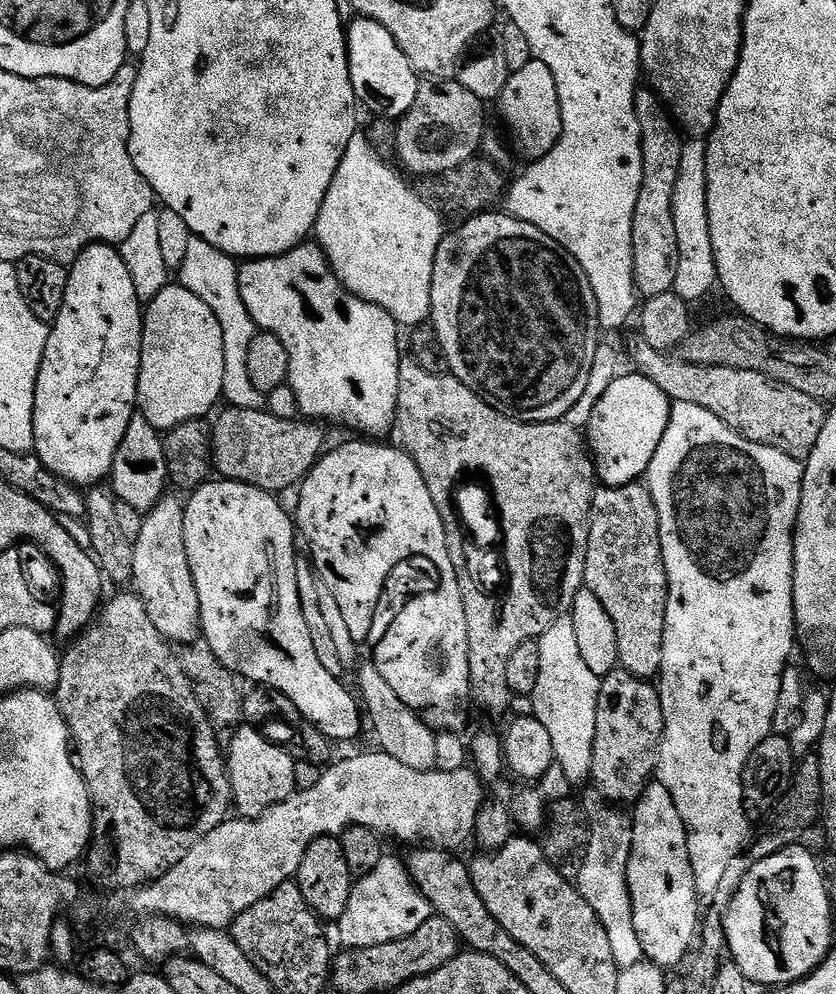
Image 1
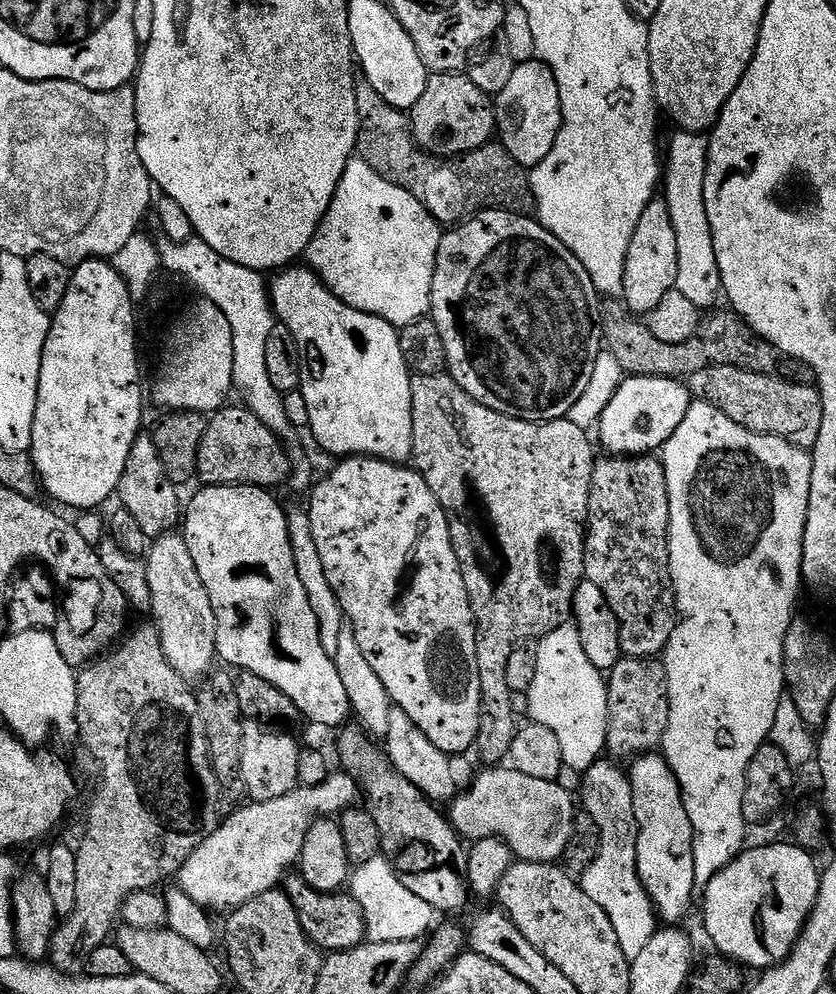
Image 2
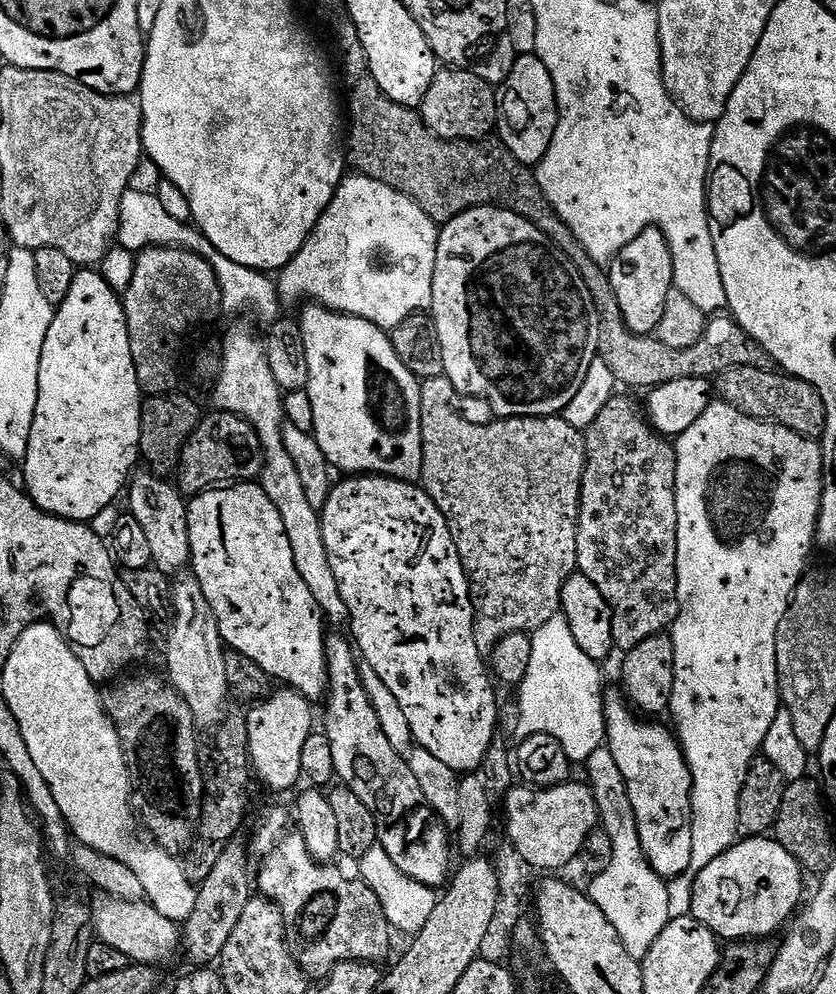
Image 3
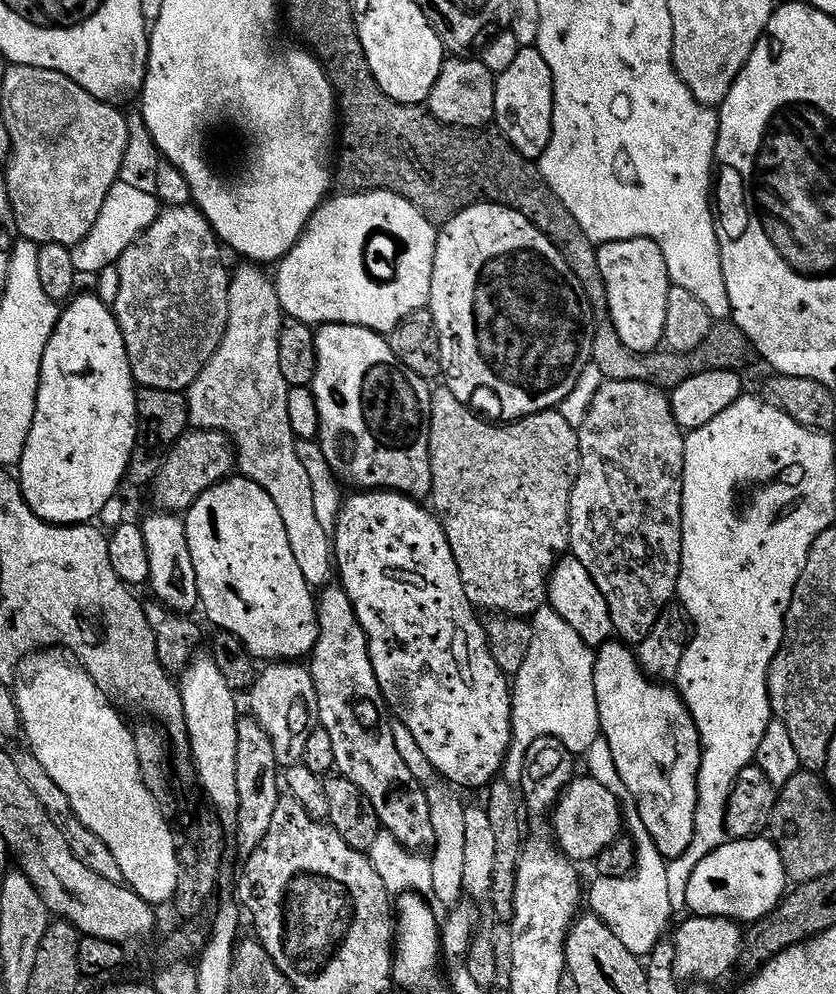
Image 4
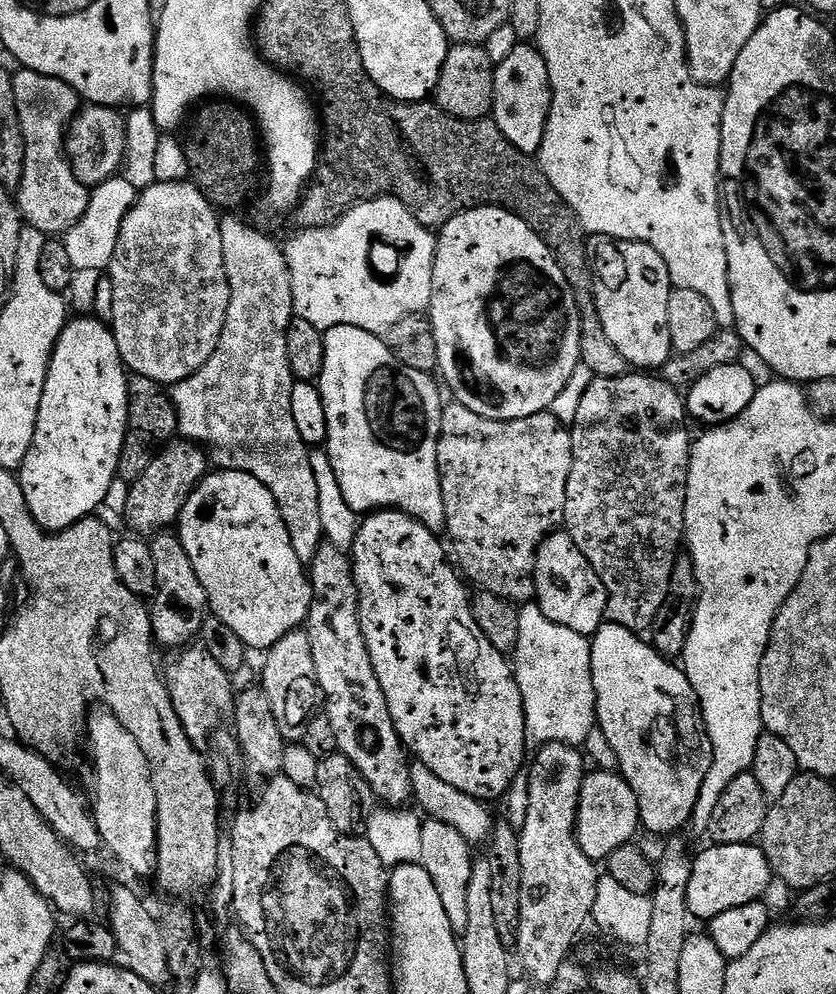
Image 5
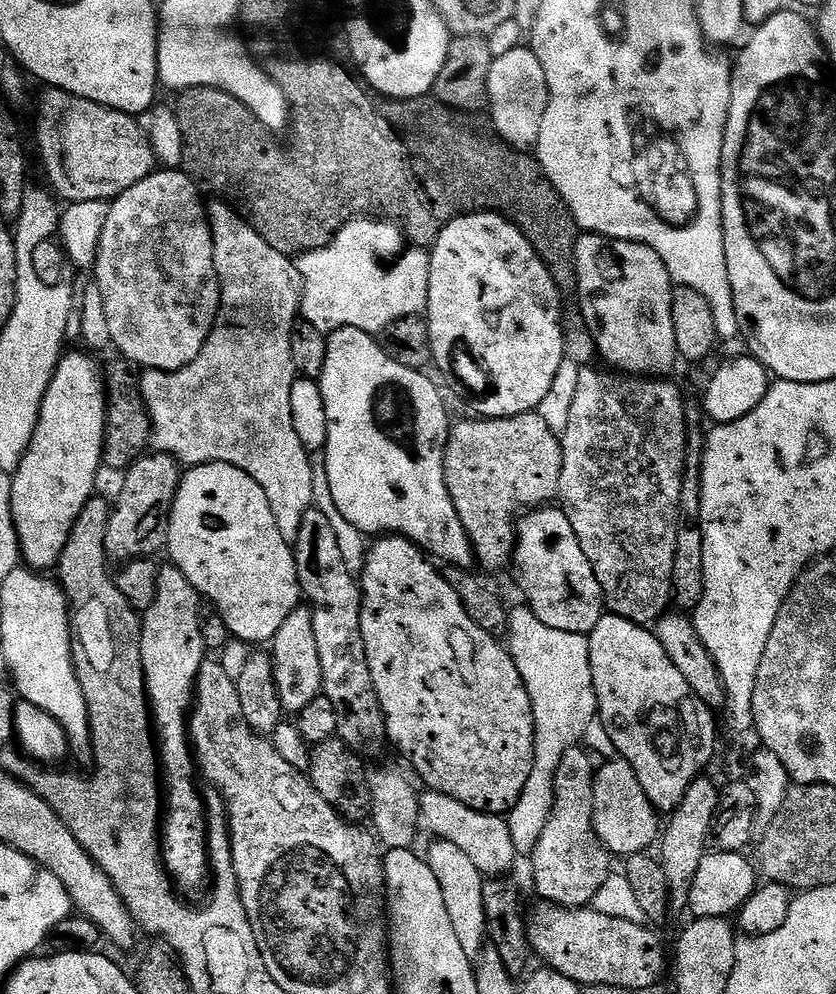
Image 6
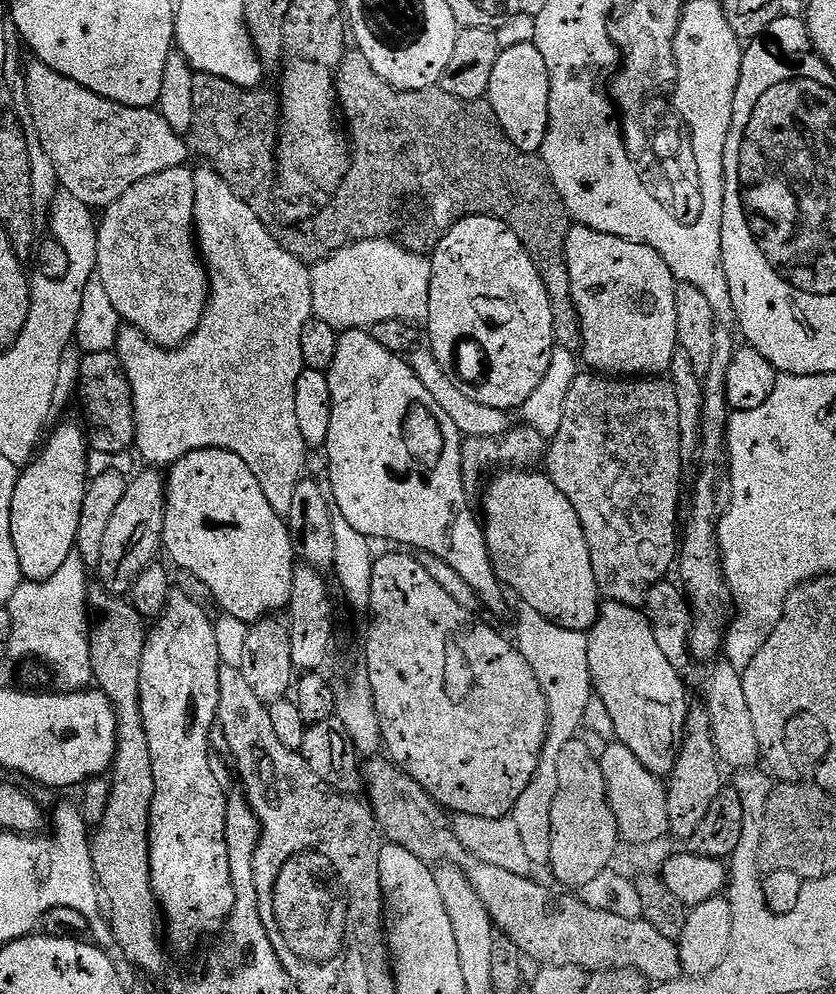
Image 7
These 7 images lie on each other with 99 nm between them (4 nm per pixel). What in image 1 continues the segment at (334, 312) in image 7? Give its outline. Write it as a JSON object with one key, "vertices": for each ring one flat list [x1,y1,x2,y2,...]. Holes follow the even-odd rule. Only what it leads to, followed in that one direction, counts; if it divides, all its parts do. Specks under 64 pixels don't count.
{"vertices":[[357,134,350,146,346,146,338,174,334,174,330,190,326,190,326,202,322,202,322,210,318,214,314,240,326,254,328,264,336,277,344,283,347,292,352,292,374,306,382,306,386,314,395,318,397,325,420,326,432,314,430,290,434,258,446,235,446,220,424,201,417,189,415,192,403,180,405,177,399,171,396,173,390,165,384,164,383,158,375,151,379,152,364,134]]}

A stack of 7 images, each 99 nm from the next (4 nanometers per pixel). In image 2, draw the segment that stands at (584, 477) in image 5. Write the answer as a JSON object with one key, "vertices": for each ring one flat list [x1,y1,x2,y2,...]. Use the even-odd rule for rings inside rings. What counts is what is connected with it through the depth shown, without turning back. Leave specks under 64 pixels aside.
{"vertices":[[655,455,597,459,584,537,584,575,594,582,594,586,598,586,598,590,602,590,602,594,606,594,610,610,614,610,620,623,620,650,625,657,633,656,639,660,659,657,676,629,678,613,670,570,669,526,670,498,666,490,666,470]]}

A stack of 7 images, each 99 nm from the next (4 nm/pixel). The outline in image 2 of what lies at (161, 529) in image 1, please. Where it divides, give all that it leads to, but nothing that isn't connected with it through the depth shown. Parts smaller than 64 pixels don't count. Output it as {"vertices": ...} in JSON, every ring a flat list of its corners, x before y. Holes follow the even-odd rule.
{"vertices":[[183,535,155,537,146,553,146,563,152,595,150,615,160,631,162,650,166,650,170,666,185,678,207,677,213,671,212,663,218,660,214,606,210,606,210,594,206,594,206,586,202,586,198,566,194,566,194,558,190,558]]}

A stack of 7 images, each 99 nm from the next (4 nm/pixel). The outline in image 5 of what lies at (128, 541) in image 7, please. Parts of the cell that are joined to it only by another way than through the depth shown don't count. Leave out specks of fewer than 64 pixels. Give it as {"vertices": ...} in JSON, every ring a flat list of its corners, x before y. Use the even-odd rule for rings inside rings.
{"vertices":[[183,438,173,439,160,449,160,453,153,458,150,466,142,473,128,491,128,501,124,504,124,520,133,528,135,535,140,538,151,538,165,530,171,529,179,521,180,512,186,506,190,494,204,481,210,471,210,456,201,445,194,444]]}

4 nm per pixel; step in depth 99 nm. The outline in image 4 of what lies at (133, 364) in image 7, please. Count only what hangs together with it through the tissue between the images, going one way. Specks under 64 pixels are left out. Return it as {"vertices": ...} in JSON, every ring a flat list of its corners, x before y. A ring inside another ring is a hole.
{"vertices":[[244,262,241,265,241,268,237,272,235,269,228,286,230,310,228,311,226,334,222,338,222,342,218,346,214,358,210,358,210,362,206,362,202,374,198,374,198,378,194,378,194,382,187,390,188,418,197,428,212,428,215,432,226,433,232,439,232,445,236,448,236,468,239,475,254,481,258,486,262,486,262,490,266,490,266,494,270,494,270,498,274,498,274,506,278,506,278,514,282,514,282,526,286,526,286,538,290,538,290,550,294,553,298,567,302,569,302,578,306,578,306,582,313,590,320,590,334,576,334,540,330,533,322,530,322,526,318,523,318,514,314,510,314,486,310,486,310,477,306,475,306,466,302,466,302,462,296,453,297,436,294,430,291,429,289,403,287,401,289,387,286,378,282,378,282,365,278,363,278,334,282,330,286,317,282,306,278,302,278,290,276,289,273,277,269,273,267,276,264,273,267,271,263,267,257,266,252,262]]}

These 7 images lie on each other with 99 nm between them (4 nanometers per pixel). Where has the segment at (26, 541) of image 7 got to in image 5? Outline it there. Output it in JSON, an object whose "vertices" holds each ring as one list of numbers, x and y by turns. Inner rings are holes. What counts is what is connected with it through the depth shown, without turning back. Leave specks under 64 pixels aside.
{"vertices":[[91,315,84,316,81,320,65,323,62,334,52,351,52,360,48,364,48,373,46,374,46,386,42,394,42,406,38,406,38,418,34,426,34,442,30,442,30,450,18,469,18,479,22,486,22,494,26,506,30,510,32,517,40,523,40,527,45,532,51,534,54,532,63,532,72,524,77,524,79,520,89,519,92,512,108,496,108,491,112,488,112,483,118,480,118,462,122,454,124,439,128,433,128,377,129,373,124,366,124,359,120,357,118,342,114,338,111,327,105,321,93,318]]}

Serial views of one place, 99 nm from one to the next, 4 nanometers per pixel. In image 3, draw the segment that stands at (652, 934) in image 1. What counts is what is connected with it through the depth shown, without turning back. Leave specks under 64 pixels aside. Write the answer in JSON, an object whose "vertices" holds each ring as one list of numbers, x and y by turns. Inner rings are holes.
{"vertices":[[609,687,607,691,604,693,604,734,606,737,606,746,610,750,610,754,614,758,614,762,618,762,618,770,622,770,622,778,626,782,626,790,628,791,628,797,630,798,630,806,634,806,634,818,636,819,636,825,638,826,638,838,642,842,642,850,646,854,646,858,650,862,650,866,652,867,659,876,663,876,665,881,673,880,676,876,681,876,686,869,690,866,690,849,694,847,694,838,692,837,692,779,690,778,690,770,688,769,688,763,686,762,686,758,684,757,684,751,680,749,680,741,676,739,675,735,671,731,668,732,666,729,663,728,662,725,656,724,660,722,653,722,651,719,648,718,641,718,633,709,630,707,623,691,619,687,611,688]]}

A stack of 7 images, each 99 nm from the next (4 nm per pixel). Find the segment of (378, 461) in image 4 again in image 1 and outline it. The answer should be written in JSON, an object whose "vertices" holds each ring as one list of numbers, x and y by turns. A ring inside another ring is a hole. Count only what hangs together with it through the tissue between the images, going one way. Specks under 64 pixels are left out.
{"vertices":[[305,242,281,256,266,256,258,260,249,260,239,265,241,294,246,310,252,316,252,320,261,332,272,332,286,346,286,354,290,354,290,374,287,385,292,388,297,399,299,415,312,422,325,422,333,420,336,424,345,424,353,428,353,433,363,434,368,438,384,438,388,431,393,431,397,423,396,407,398,406,398,370,402,353,400,353,400,340,396,337,398,325,394,317,386,314,382,306,374,306,362,298,358,298,352,292,347,292,344,283,334,274,334,270,328,264,326,254,315,242]]}

